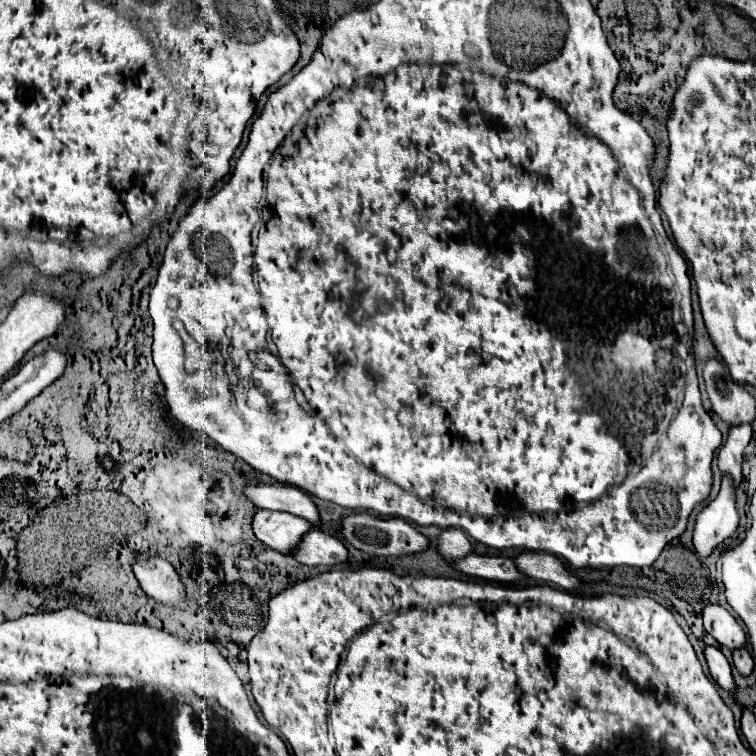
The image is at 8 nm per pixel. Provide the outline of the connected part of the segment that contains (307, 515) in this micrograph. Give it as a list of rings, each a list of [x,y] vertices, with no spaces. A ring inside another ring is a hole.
[[[251,484],[245,488],[245,494],[257,508],[283,510],[295,516],[309,520],[313,526],[321,526],[319,508],[313,500],[299,488],[293,486],[271,486],[271,484]]]

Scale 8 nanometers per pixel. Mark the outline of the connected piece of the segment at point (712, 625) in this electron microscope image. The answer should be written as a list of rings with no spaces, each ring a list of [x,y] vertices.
[[[709,604],[703,610],[703,622],[705,622],[705,630],[721,646],[727,646],[729,650],[733,650],[733,648],[741,648],[745,644],[745,632],[743,632],[741,624],[723,606]]]

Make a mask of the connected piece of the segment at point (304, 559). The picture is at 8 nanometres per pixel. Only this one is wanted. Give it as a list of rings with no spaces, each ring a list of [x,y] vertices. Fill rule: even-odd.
[[[311,528],[311,532],[303,536],[301,548],[297,548],[293,556],[307,566],[337,566],[349,560],[345,544],[319,528]]]

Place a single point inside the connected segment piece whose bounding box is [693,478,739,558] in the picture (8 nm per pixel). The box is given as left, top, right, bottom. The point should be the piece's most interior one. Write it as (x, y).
(718, 520)

